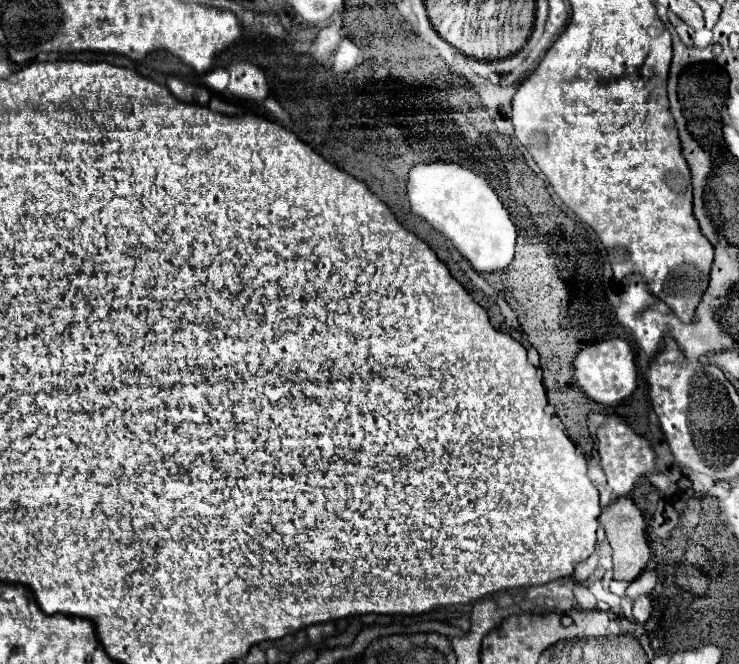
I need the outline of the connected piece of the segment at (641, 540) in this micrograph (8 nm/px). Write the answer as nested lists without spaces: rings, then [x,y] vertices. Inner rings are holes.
[[[617,498],[615,504],[603,510],[599,522],[605,526],[609,544],[613,548],[613,578],[633,582],[649,564],[649,544],[645,534],[645,520],[631,498]]]

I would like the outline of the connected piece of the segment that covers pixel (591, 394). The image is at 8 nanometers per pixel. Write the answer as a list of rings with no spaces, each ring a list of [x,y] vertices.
[[[611,338],[605,342],[597,342],[591,346],[585,346],[573,360],[575,366],[575,380],[577,386],[583,390],[583,394],[603,406],[615,406],[627,396],[631,396],[631,390],[637,387],[637,368],[635,358],[629,348],[629,344],[623,338]]]

